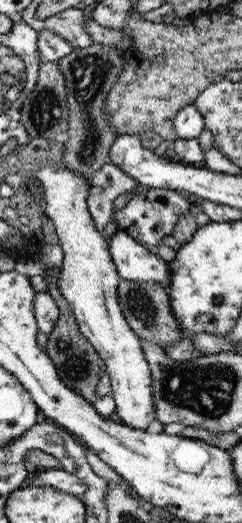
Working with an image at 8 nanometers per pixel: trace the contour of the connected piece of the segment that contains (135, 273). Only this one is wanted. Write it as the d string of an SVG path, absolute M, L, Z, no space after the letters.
M118 230L112 234L107 239L107 245L120 277L124 277L127 281L133 280L148 284L158 283L167 288L167 284L169 283L169 263L159 257L154 248L136 242L122 230Z

